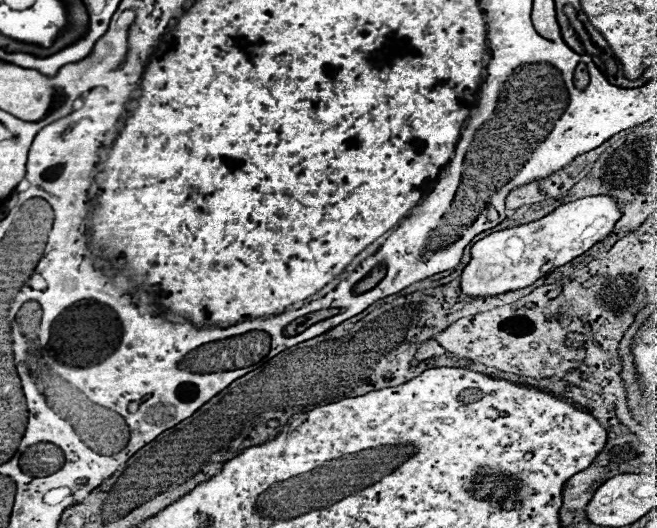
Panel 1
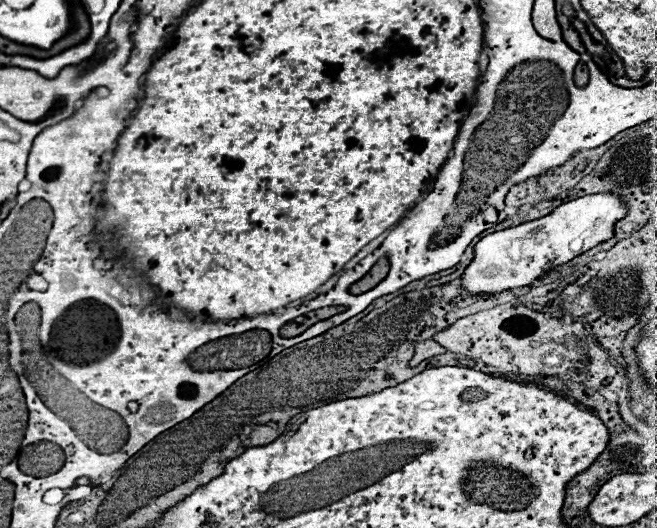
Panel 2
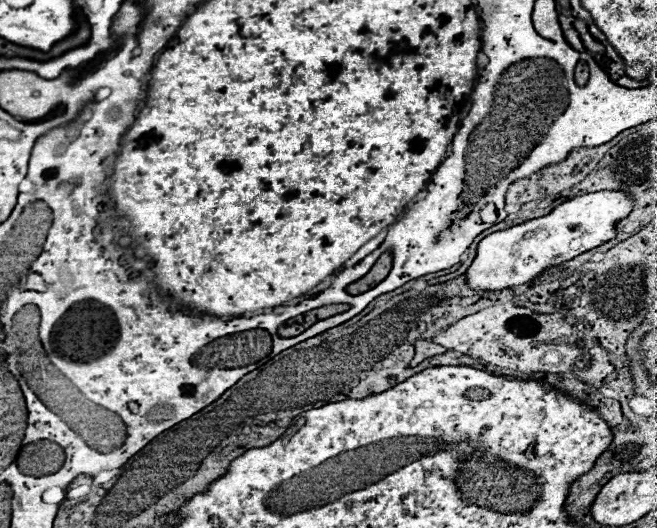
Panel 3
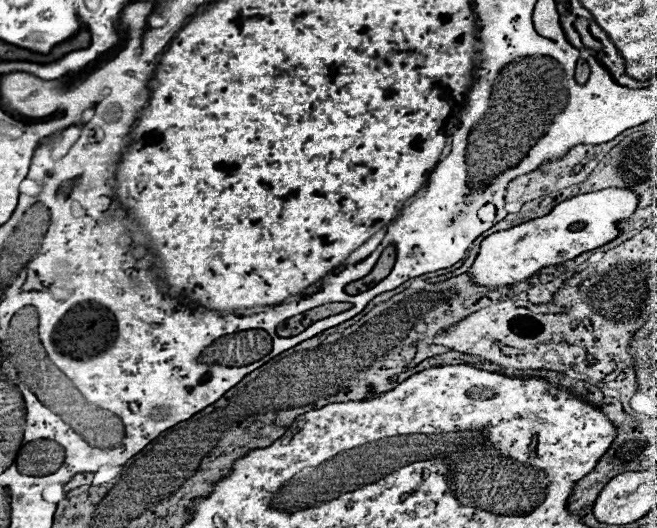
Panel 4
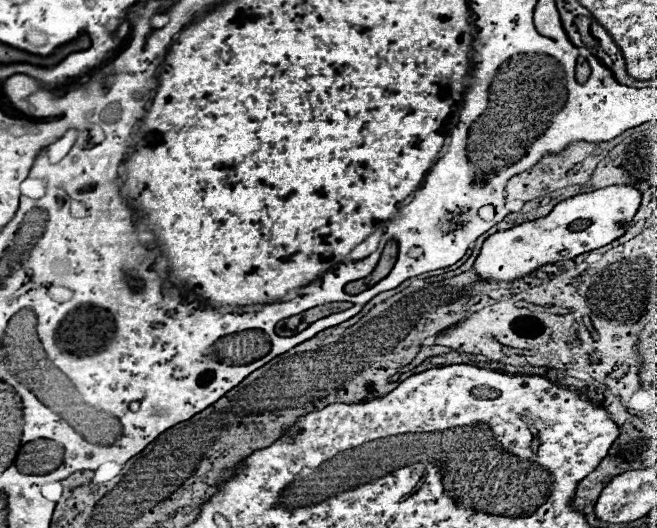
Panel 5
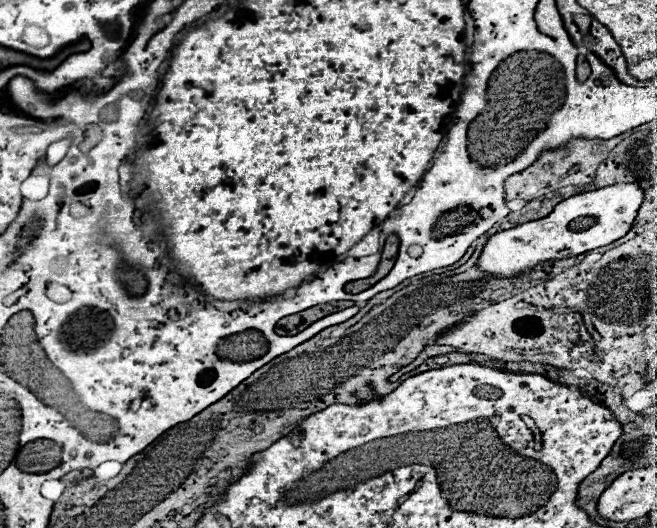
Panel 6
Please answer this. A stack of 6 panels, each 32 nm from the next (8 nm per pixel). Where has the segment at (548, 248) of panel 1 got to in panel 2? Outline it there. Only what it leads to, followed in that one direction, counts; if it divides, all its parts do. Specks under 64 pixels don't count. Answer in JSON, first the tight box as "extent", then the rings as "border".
{"extent":[462,192,628,294],"border":[[[600,192],[560,204],[548,216],[484,236],[474,246],[474,260],[462,274],[464,288],[472,294],[496,294],[532,284],[546,268],[560,266],[614,236],[614,224],[626,216],[628,204],[620,194]]]}

